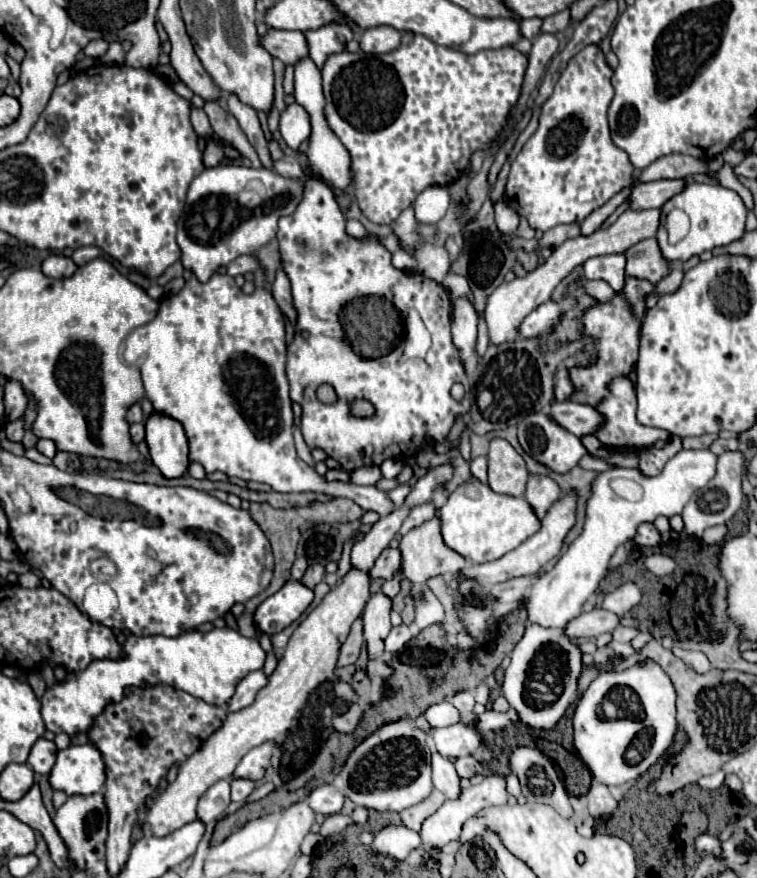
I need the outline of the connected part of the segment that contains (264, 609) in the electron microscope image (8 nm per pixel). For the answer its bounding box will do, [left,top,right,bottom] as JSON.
[255,580,313,636]

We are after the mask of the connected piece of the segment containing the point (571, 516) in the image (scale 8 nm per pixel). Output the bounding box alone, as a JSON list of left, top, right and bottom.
[465,492,577,584]

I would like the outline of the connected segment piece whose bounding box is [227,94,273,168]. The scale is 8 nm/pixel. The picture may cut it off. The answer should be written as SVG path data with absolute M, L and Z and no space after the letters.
M233 94L227 96L227 104L229 104L229 112L237 118L243 134L247 136L247 140L251 142L251 146L255 148L261 164L265 168L271 168L273 160L269 156L269 148L267 148L267 140L265 140L265 134L261 130L261 124L259 124L259 118L257 118L257 112L245 104L241 104Z

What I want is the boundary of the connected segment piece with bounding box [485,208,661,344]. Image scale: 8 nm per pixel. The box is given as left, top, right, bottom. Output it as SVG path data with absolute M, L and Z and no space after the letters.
M629 208L611 226L599 228L591 236L577 236L573 240L565 240L565 244L553 248L551 256L543 264L539 264L535 270L527 272L525 276L517 276L511 282L503 282L499 288L493 290L493 294L487 296L487 302L485 302L485 320L487 320L487 326L489 326L491 344L511 342L511 340L517 340L519 336L535 338L535 336L551 332L551 326L559 320L559 316L567 308L563 302L557 304L557 302L549 300L553 288L561 280L565 280L587 258L593 258L593 256L599 256L599 254L621 254L627 248L631 248L633 244L637 244L639 240L655 236L657 230L659 230L659 218L661 218L661 210L659 208L649 208L649 210L641 210L641 212Z

